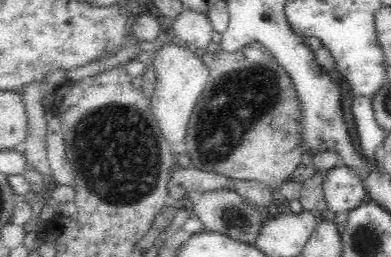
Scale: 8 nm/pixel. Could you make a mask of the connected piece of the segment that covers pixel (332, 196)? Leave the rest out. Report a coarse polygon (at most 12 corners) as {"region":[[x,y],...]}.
{"region":[[343,163],[323,175],[324,206],[348,214],[368,198]]}

